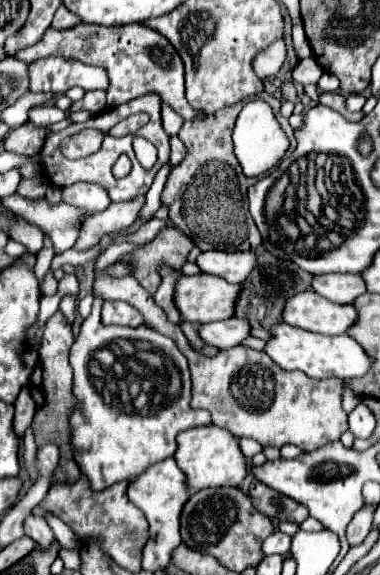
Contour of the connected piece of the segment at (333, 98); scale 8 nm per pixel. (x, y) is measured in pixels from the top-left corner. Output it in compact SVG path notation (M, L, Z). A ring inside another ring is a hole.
M338 92L322 94L322 96L320 96L320 104L328 106L328 108L334 108L338 114L342 114L346 120L352 120L352 122L358 122L358 120L364 118L364 112L356 112L356 114L348 112L348 110L346 110L346 104L344 104L344 96L338 94Z

